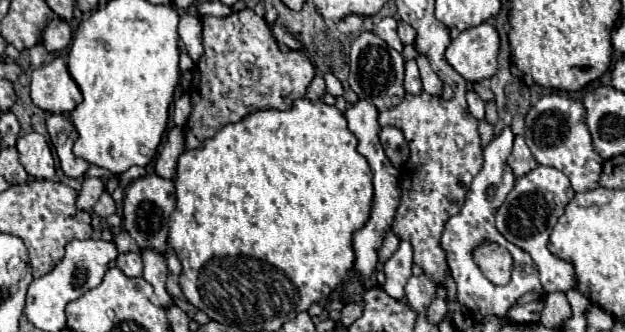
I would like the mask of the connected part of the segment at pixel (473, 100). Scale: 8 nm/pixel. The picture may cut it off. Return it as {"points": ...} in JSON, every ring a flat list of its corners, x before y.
{"points":[[468,91,466,93,466,101,468,101,468,109,476,119,484,119,484,101,478,97,476,91]]}

